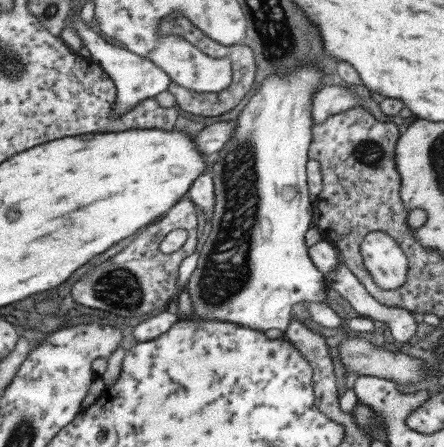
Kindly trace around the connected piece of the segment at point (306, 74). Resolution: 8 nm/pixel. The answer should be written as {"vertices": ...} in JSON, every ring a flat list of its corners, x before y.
{"vertices":[[301,61,301,67,295,68,295,71,287,73,287,75,277,75,277,77,288,78,273,78,263,81,263,86,259,91,251,97,249,105,245,107,239,114,237,121,237,129,233,131,233,139,227,143,227,146,219,151,220,157,212,166,211,175,216,186,216,204,215,214,212,218,212,228,210,234,202,249,197,270,189,279,187,284,187,292,191,296,193,312,190,317,185,319,205,319,210,321,223,321,241,323,243,326,265,331,271,329,281,330,284,333,292,325,291,313,301,307,303,302,324,302,326,300,326,281,321,270,314,265,314,262,308,254,308,249,304,243,304,234,310,227,310,222,313,219,312,201,308,198,307,187,307,162,308,149,311,147,312,141,312,107,313,94,321,87,319,80,321,78,320,68,318,70,315,64]]}

